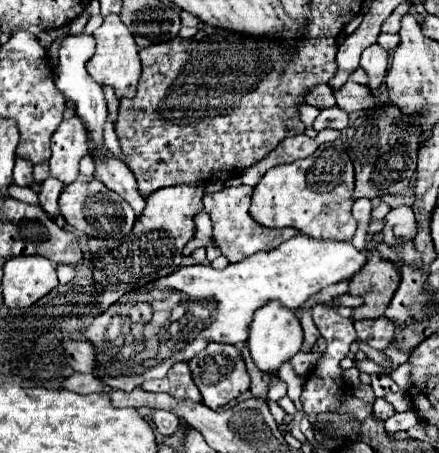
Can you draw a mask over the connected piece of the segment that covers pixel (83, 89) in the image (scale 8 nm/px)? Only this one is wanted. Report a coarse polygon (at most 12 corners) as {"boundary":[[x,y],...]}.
{"boundary":[[67,35],[55,85],[75,103],[95,153],[103,155],[107,121],[101,85],[85,71],[93,35]]}

